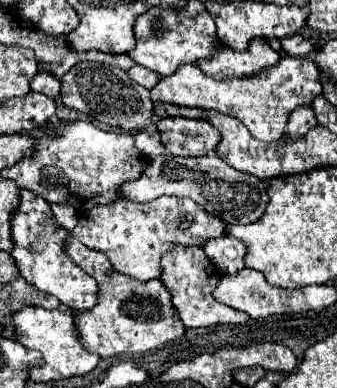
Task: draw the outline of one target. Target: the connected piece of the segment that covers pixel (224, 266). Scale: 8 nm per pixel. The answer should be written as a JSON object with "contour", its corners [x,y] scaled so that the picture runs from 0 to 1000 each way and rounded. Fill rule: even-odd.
{"contour":[[[656,611],[614,621],[608,652],[620,673],[662,704],[703,704],[727,688],[733,642],[697,611]]]}

